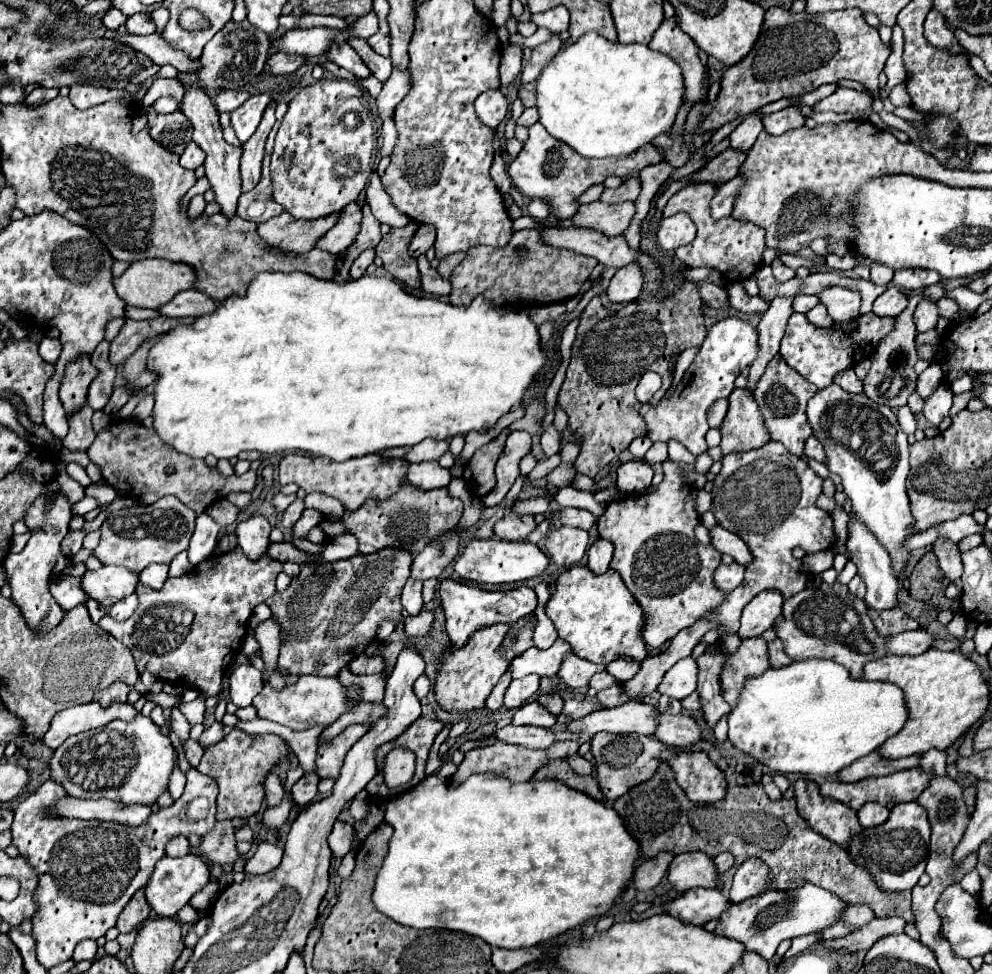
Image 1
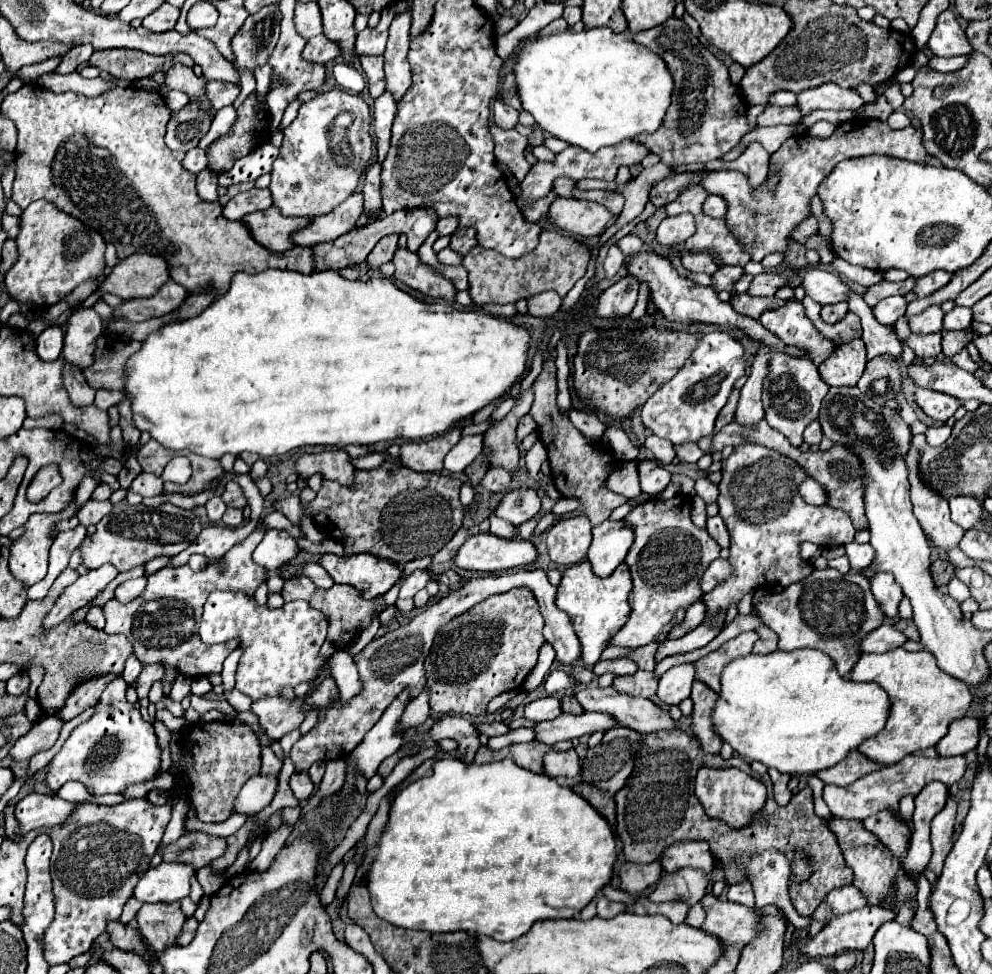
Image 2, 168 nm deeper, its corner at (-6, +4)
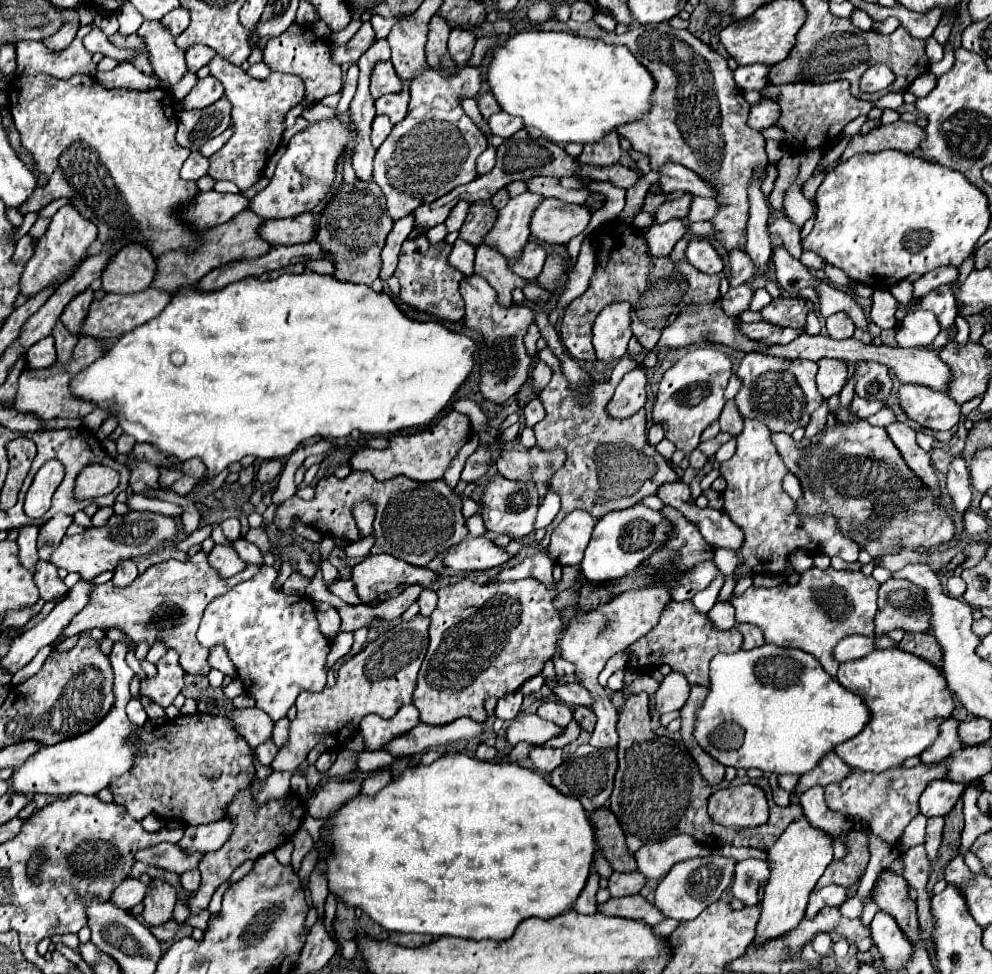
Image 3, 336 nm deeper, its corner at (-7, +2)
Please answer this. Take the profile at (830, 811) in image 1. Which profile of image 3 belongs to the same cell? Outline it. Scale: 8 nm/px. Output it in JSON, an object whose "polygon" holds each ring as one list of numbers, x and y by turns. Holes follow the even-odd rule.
{"polygon":[[883,869,873,887,873,901,885,913,889,913,899,927,907,933,911,941,919,941,919,923,915,913,915,901,909,899,907,881,893,873,891,869]]}

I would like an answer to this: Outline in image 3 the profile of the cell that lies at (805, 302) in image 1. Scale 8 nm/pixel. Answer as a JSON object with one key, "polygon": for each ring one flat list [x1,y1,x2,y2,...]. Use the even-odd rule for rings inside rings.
{"polygon":[[760,288,754,292,753,299,751,300,749,308,754,312,759,312,771,301,772,301,771,295,765,290,765,288]]}

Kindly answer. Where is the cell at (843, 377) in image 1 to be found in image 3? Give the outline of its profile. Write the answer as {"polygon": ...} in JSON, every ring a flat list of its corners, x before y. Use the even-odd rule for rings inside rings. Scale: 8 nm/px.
{"polygon":[[821,359,817,361,819,373,817,373,817,389,819,393,829,399,831,395,837,395,841,387,847,381,847,363,837,359]]}

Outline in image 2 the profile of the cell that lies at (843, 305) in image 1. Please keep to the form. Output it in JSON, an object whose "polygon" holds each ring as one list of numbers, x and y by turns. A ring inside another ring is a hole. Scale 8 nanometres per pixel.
{"polygon":[[792,267,792,273,800,279,800,285,804,287,806,295,818,301,820,305,840,303,848,297,848,287,840,281,838,275,828,273,824,269,812,267,812,269,796,269]]}

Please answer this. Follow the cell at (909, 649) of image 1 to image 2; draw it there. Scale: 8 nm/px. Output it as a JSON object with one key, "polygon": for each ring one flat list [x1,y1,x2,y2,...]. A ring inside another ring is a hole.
{"polygon":[[882,623,878,629,874,629,870,635,866,635,864,643,860,643,860,651,864,653,886,653,890,649,902,647,906,637,896,631,890,623]]}

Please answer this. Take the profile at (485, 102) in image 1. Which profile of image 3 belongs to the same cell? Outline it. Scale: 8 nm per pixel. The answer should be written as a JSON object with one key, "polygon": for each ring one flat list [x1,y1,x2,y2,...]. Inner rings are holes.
{"polygon":[[501,111,501,113,495,113,489,119,489,127,495,135,509,139,513,133,517,133,523,127,523,121,519,121,519,117,515,117,515,115,509,115,509,113]]}

